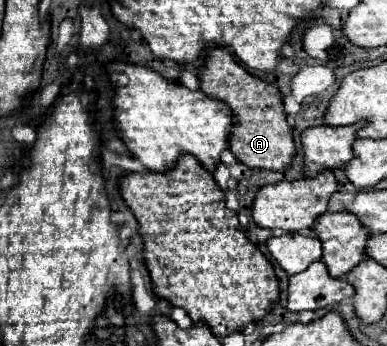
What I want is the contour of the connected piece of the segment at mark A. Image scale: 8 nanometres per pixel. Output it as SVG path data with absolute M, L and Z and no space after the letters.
M213 47L207 51L205 65L201 69L199 85L209 97L215 97L229 105L233 113L233 125L229 135L229 149L239 163L247 167L285 171L295 157L295 143L291 137L291 127L285 119L281 93L275 85L249 75L227 49Z

